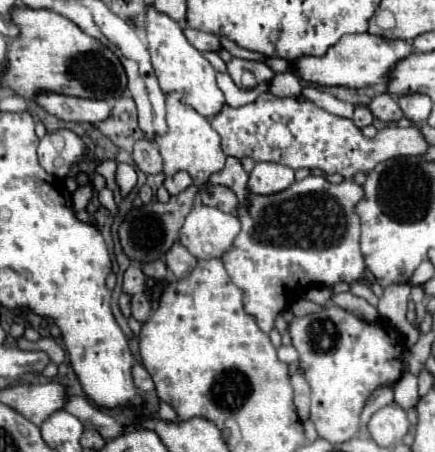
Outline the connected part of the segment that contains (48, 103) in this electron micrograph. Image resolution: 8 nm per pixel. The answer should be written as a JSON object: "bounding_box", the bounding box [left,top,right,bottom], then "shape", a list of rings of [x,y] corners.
{"bounding_box":[34,92,110,124],"shape":[[[38,92],[34,98],[48,114],[58,116],[64,122],[96,124],[110,116],[110,108],[104,100],[82,100],[76,96],[62,96],[56,92]]]}

